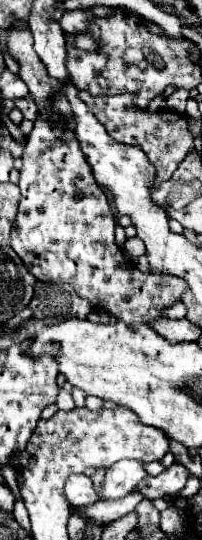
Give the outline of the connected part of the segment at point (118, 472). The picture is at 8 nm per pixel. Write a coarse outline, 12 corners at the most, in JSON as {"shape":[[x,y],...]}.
{"shape":[[141,461],[107,469],[99,499],[125,497],[145,477]]}

